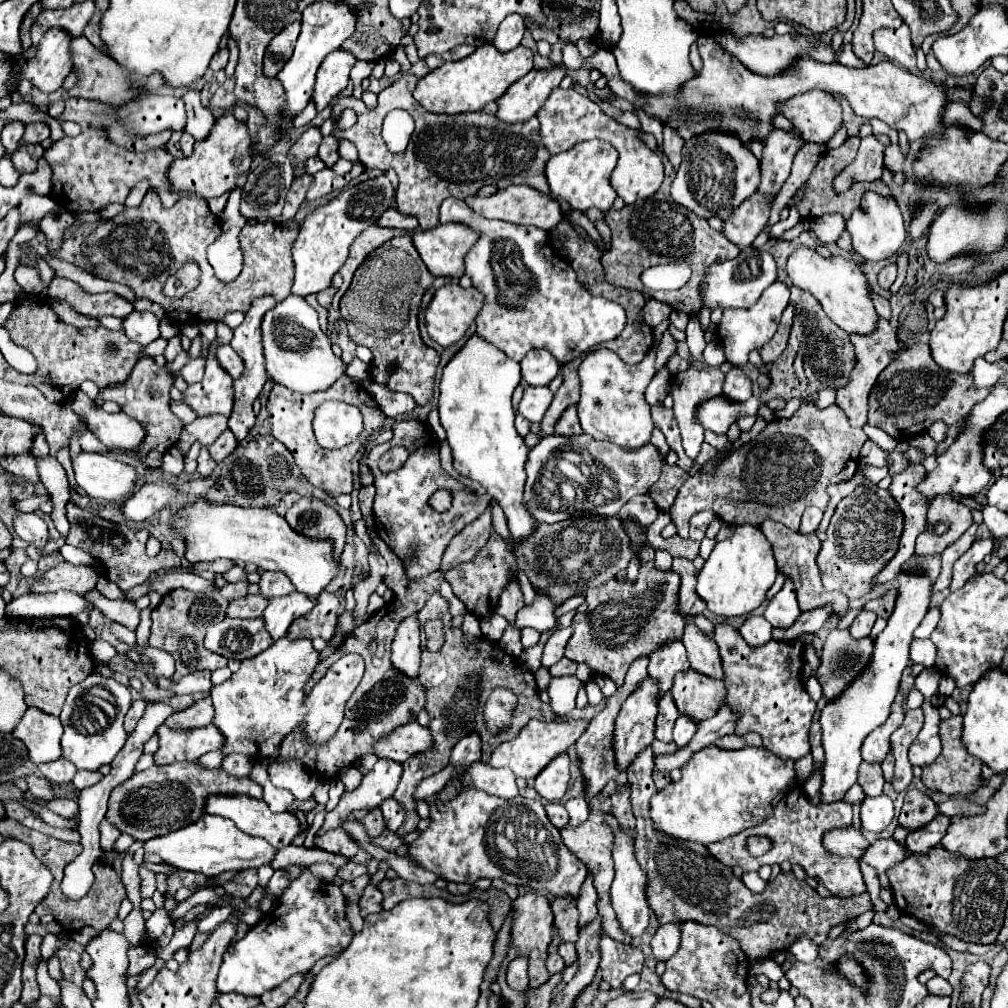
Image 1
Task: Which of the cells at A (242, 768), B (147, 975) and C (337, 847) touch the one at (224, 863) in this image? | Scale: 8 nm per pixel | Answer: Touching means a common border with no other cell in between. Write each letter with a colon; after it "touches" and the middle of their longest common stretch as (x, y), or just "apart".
A: apart
B: apart
C: apart

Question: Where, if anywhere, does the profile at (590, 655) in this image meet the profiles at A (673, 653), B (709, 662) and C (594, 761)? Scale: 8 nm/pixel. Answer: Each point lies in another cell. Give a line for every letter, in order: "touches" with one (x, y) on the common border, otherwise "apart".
A: touches (665, 645)
B: touches (683, 629)
C: touches (629, 667)

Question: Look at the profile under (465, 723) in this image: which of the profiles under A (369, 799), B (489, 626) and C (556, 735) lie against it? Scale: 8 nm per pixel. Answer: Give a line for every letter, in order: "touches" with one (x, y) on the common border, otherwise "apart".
A: touches (399, 780)
B: touches (490, 639)
C: touches (518, 734)

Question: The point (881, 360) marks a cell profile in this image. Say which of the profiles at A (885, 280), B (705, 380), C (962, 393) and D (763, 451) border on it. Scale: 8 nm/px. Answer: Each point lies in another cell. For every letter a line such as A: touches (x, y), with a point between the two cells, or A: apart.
A: apart
B: apart
C: touches (871, 389)
D: touches (847, 417)

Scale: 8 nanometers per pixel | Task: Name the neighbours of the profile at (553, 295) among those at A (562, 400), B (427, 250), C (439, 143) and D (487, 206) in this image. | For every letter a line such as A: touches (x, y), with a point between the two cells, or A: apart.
A: touches (572, 360)
B: touches (471, 228)
C: touches (443, 201)
D: touches (504, 220)

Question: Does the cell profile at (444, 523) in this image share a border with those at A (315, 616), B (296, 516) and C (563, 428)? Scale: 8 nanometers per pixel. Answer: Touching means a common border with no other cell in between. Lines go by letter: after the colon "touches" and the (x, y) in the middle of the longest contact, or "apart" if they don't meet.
A: apart
B: apart
C: apart

